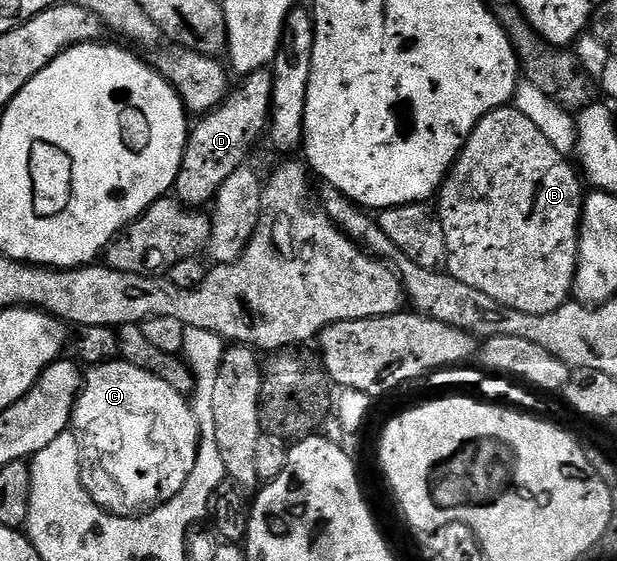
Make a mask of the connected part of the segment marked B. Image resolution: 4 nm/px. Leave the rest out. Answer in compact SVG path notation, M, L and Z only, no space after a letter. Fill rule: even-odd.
M516 107L492 109L486 117L479 119L471 135L466 137L461 153L450 167L445 180L441 182L441 188L435 197L435 202L437 201L435 212L441 218L443 235L447 239L445 265L448 273L455 279L459 279L459 283L467 283L467 287L475 287L475 291L483 291L483 295L491 295L491 299L495 299L495 303L499 303L503 308L527 311L527 315L547 315L566 304L573 293L573 279L577 270L577 236L581 234L583 204L583 192L581 193L583 181L574 162L569 160L566 154L555 151L555 147L551 147L551 142L543 136L543 131L539 131L539 127L535 127L535 123L531 123L531 119L527 119L527 115L520 113Z

